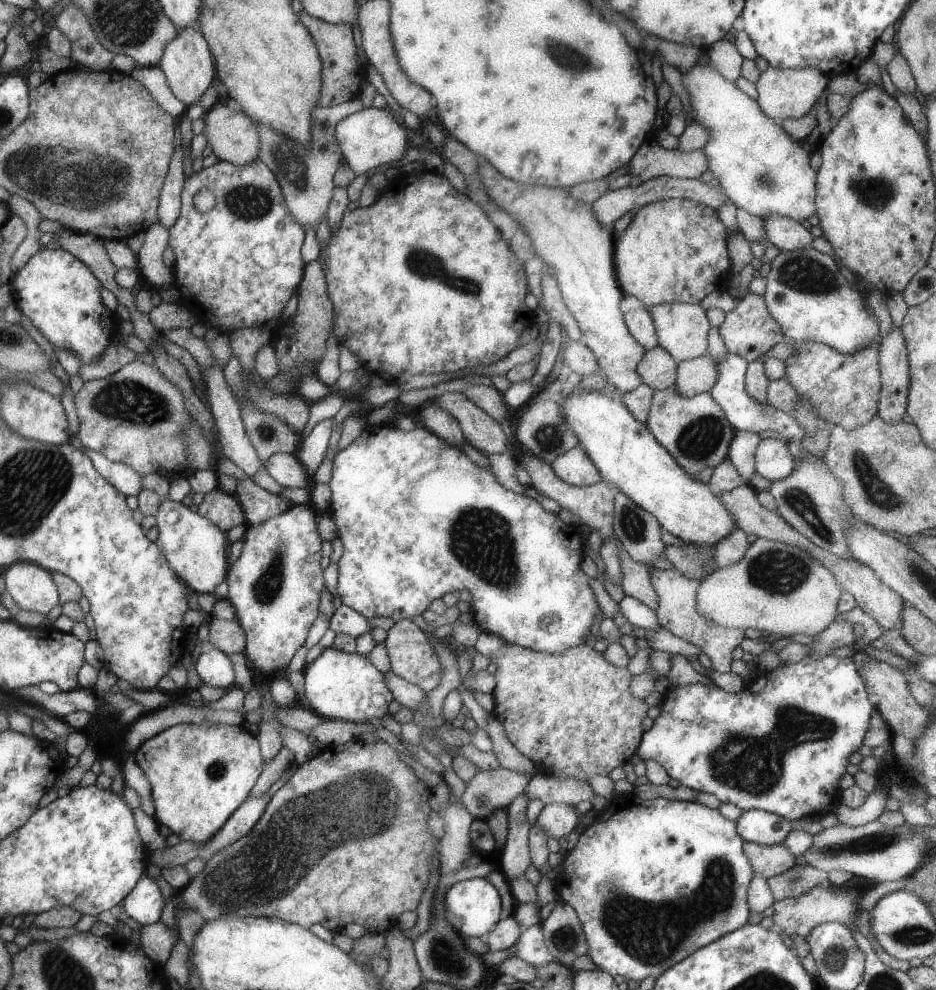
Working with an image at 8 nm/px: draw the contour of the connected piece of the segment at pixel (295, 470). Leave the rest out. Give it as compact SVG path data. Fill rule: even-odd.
M277 453L265 463L266 473L282 488L305 488L310 486L310 474L306 466L293 454Z

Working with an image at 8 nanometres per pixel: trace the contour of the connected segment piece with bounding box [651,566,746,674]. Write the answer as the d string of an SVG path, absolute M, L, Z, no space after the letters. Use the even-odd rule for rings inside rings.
M678 568L655 570L651 572L652 587L658 592L659 610L656 612L659 625L672 634L686 640L688 644L698 646L703 654L712 661L714 671L727 674L734 669L732 652L741 644L746 634L740 628L727 628L711 622L698 612L698 588L703 580L688 578Z

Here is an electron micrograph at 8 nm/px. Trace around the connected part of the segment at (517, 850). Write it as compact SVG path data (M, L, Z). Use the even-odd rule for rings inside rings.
M522 792L507 807L510 833L507 835L507 842L502 851L500 871L509 883L516 880L518 876L524 875L531 864L528 842L531 825L526 817L530 800L530 796Z

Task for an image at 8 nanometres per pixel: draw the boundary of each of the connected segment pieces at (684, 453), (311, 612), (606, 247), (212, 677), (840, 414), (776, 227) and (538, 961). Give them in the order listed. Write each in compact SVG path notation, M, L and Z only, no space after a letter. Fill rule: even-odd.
M676 384L655 390L648 410L647 427L652 435L674 456L680 467L694 476L706 468L714 468L728 456L728 446L734 438L730 420L709 391L690 396L682 394Z
M292 504L287 512L284 512L279 516L270 518L258 525L249 525L245 536L243 537L243 542L244 547L242 548L242 554L240 554L240 558L234 562L231 573L229 573L228 578L225 579L225 581L228 582L228 590L230 591L227 600L234 606L237 615L236 620L246 632L246 649L243 651L243 654L246 657L247 665L251 674L271 678L274 674L279 674L288 667L296 652L306 644L307 638L311 633L311 627L315 625L315 622L318 620L320 592L325 590L326 586L324 578L322 578L322 566L320 566L320 558L322 558L322 556L320 556L320 544L323 543L322 540L320 540L320 534L318 534L316 514L314 514L314 510L312 510L307 504Z
M485 159L478 164L477 172L496 208L510 214L518 226L524 225L535 254L551 268L550 274L556 278L563 301L578 322L585 346L594 354L600 369L620 396L643 385L638 366L646 351L630 333L618 306L622 292L616 280L618 272L614 272L613 236L596 220L591 205L572 198L563 187L525 185L508 179Z
M220 650L200 654L194 666L204 685L222 688L225 692L236 685L234 664Z
M793 342L796 352L785 361L785 378L790 382L794 391L804 398L808 398L824 421L832 422L836 426L844 426L847 430L854 430L858 426L865 426L879 413L879 399L882 397L882 369L879 367L880 343L874 342L872 346L864 348L856 354L842 354L832 350L826 344L816 342Z
M772 214L770 218L763 220L764 224L767 224L768 244L780 251L790 252L812 246L814 236L809 225L790 218L782 218L778 214Z
M540 923L522 931L512 947L514 948L513 957L520 958L535 968L556 961L556 958L550 954L550 950L546 947Z

